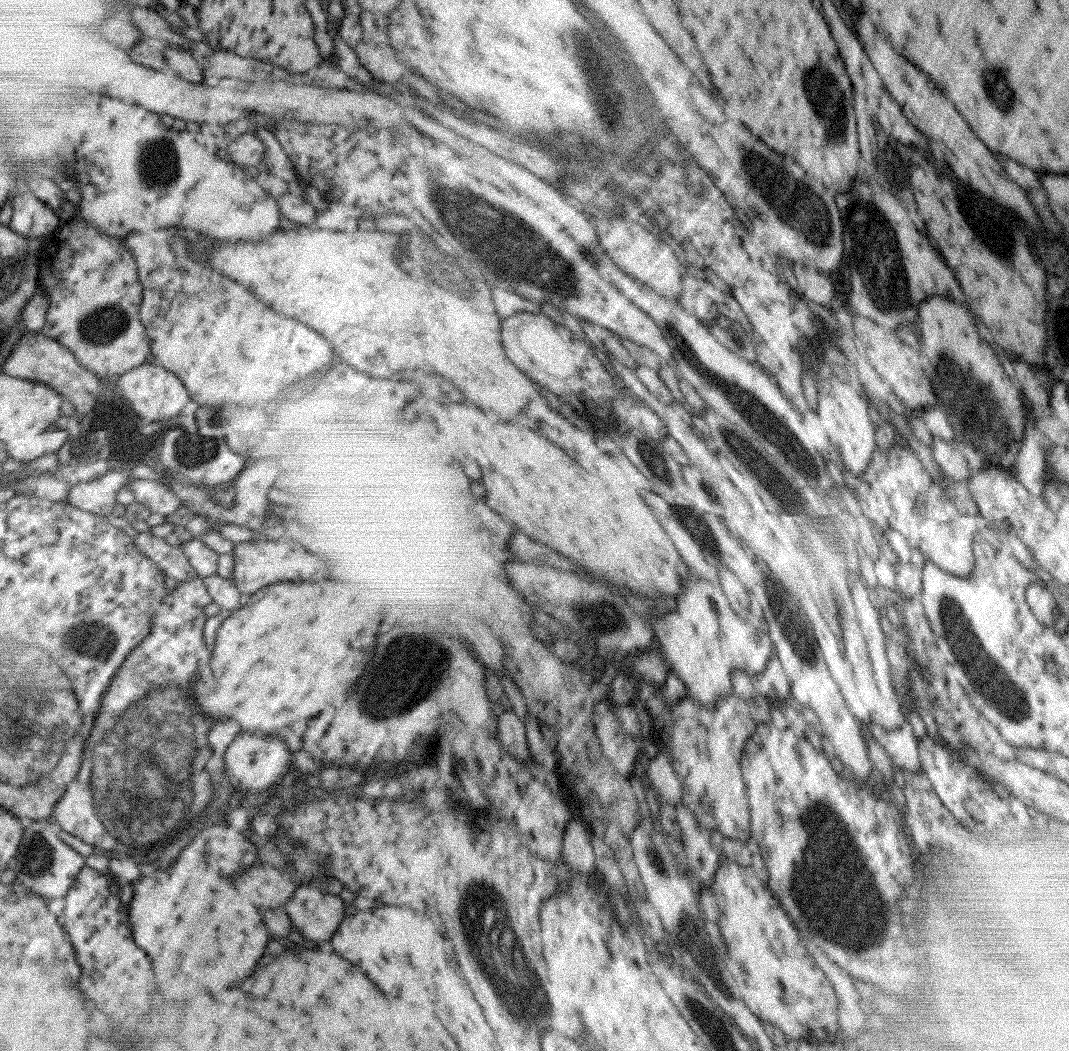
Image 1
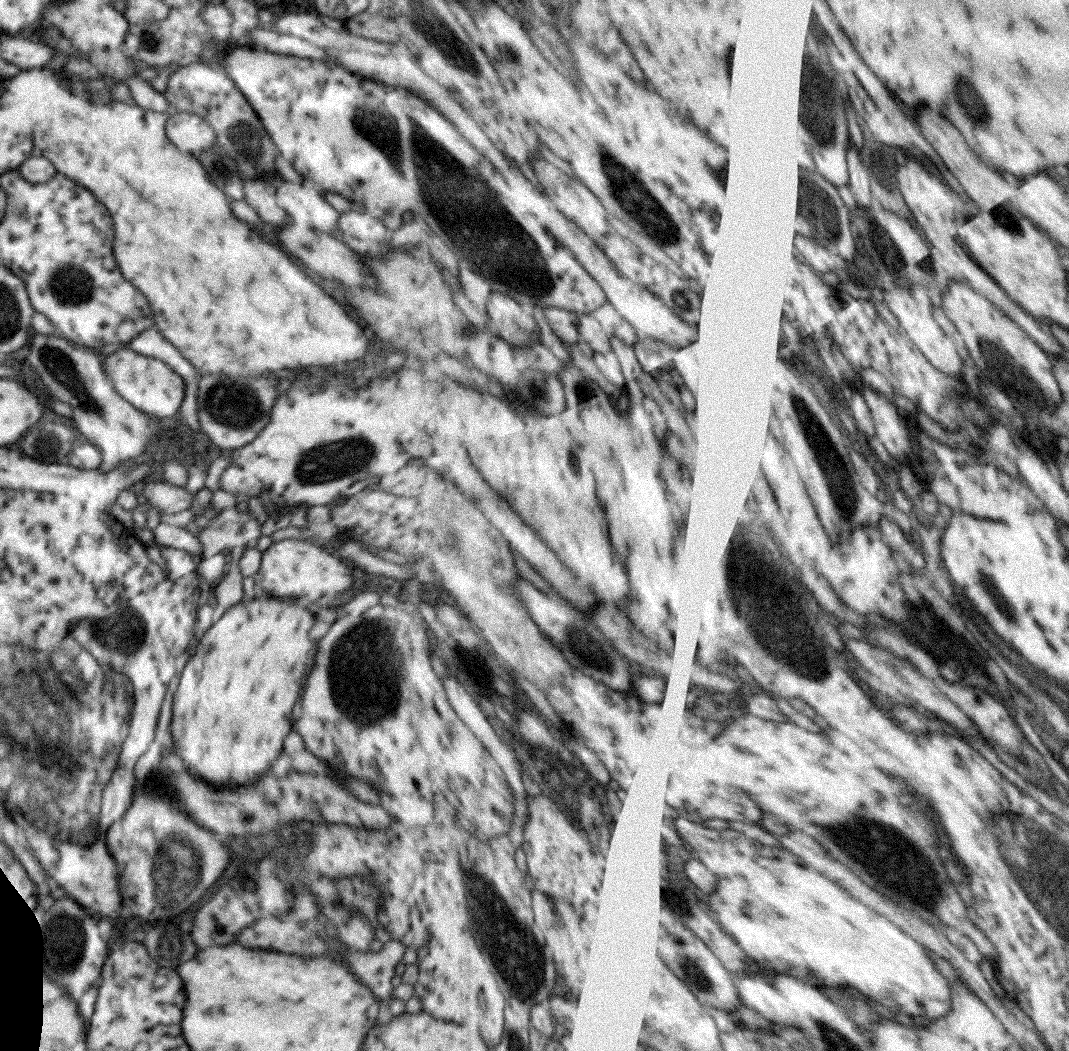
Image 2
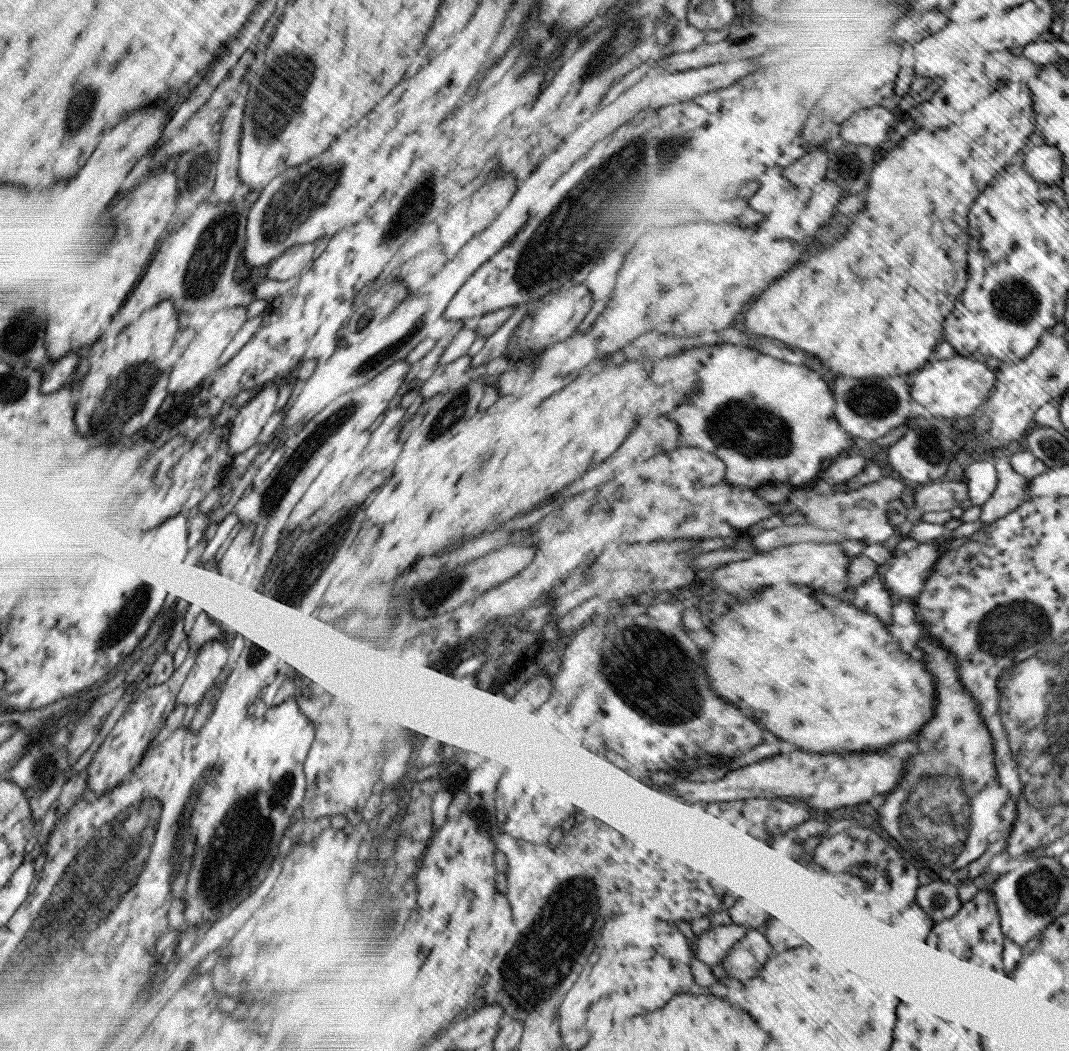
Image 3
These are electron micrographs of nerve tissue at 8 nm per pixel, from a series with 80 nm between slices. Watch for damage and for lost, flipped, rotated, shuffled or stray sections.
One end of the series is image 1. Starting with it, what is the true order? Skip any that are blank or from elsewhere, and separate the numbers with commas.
1, 3, 2

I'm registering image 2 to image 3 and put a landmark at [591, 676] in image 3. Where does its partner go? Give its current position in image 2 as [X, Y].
[412, 673]

